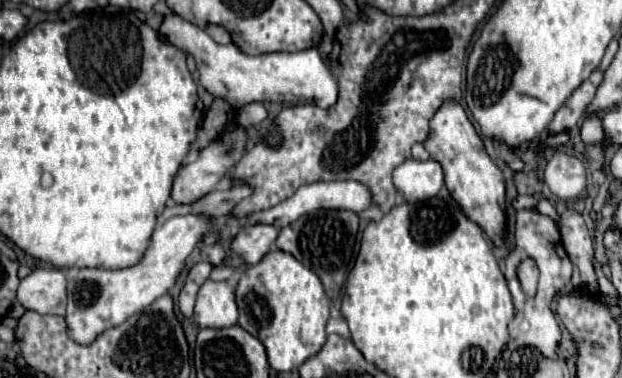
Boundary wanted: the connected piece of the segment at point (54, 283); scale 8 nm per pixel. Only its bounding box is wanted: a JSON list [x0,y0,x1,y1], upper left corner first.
[18,268,66,314]

